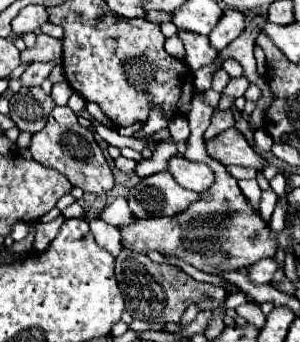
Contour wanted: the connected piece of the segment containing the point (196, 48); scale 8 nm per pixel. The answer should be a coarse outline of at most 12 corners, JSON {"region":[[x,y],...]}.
{"region":[[179,33],[187,57],[197,71],[217,59],[207,37]]}

